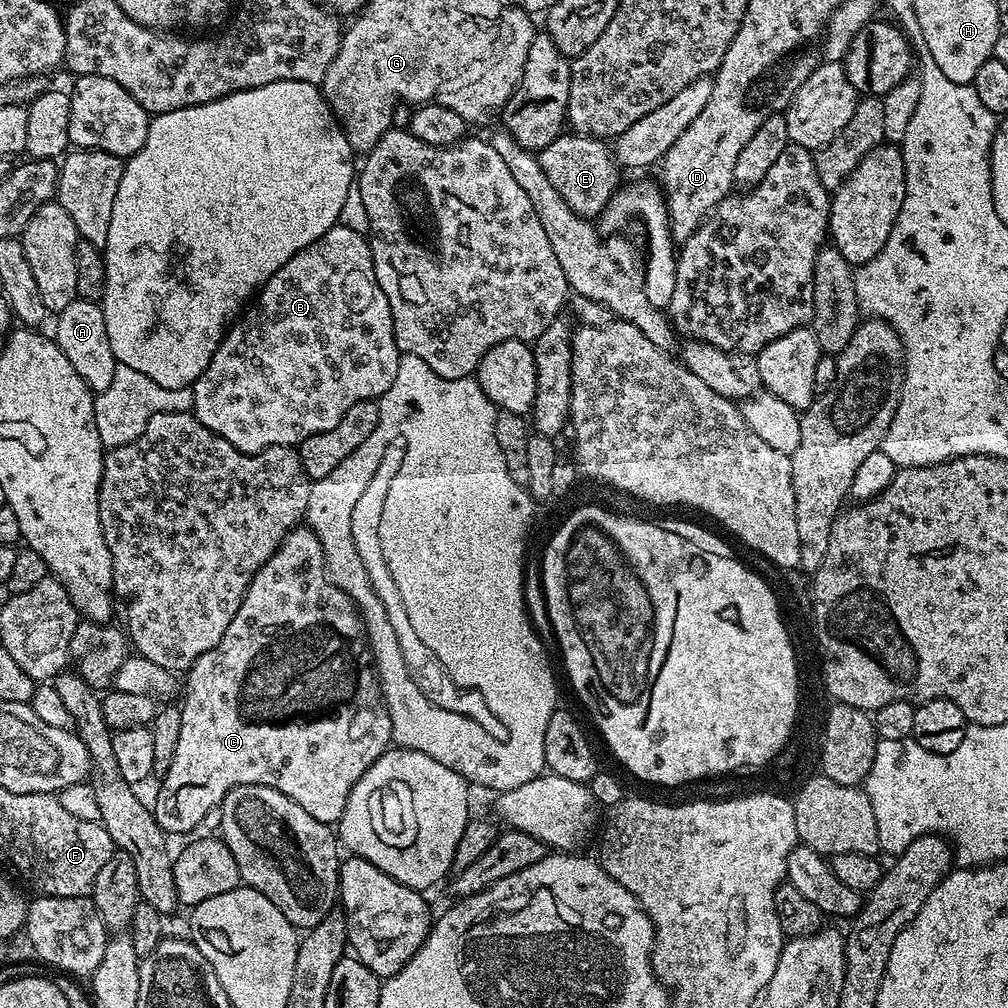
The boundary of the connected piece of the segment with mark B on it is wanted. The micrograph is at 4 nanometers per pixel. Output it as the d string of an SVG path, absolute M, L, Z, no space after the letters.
M337 226L326 230L322 238L318 238L310 246L294 254L294 258L290 258L290 262L286 262L282 270L278 270L265 282L247 311L224 333L224 341L218 346L214 358L210 358L210 366L206 366L206 370L198 377L195 384L191 385L192 412L196 420L202 422L202 426L226 438L226 442L230 442L230 446L234 446L240 452L261 452L274 446L287 448L299 446L303 440L310 438L310 434L322 434L322 430L338 426L338 422L342 422L342 414L346 414L346 410L350 410L354 402L376 400L384 396L394 382L394 374L398 374L401 355L400 347L396 345L394 338L390 302L386 294L382 294L382 286L378 286L378 278L374 274L371 243L366 239L365 233Z

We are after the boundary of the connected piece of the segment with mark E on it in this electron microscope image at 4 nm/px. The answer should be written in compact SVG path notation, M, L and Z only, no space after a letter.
M561 134L550 142L550 146L540 149L538 159L550 186L558 190L574 214L589 218L599 217L610 202L613 192L621 187L621 169L618 167L609 145L592 136Z

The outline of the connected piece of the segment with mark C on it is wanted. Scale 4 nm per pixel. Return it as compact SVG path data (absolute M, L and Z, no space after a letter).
M297 526L286 534L286 538L274 550L274 554L254 574L246 594L242 598L242 606L238 606L238 614L226 626L226 634L222 634L222 642L214 646L214 650L206 650L194 662L186 673L188 681L184 684L184 704L179 705L182 714L182 730L178 734L178 750L174 750L174 762L170 762L170 770L159 781L160 793L154 803L154 815L158 826L166 834L172 832L188 832L196 828L208 815L213 815L214 810L219 809L224 796L234 786L243 784L261 784L270 786L286 798L298 802L310 818L318 818L318 822L329 826L339 825L342 818L342 810L346 810L346 798L350 798L350 790L378 762L383 752L387 752L393 743L392 723L388 707L384 704L384 697L380 695L380 679L376 677L376 665L372 662L372 651L368 649L368 640L364 637L364 626L360 622L360 612L356 604L334 582L328 579L324 571L324 555L322 544L318 542L318 536L314 530L307 526Z

